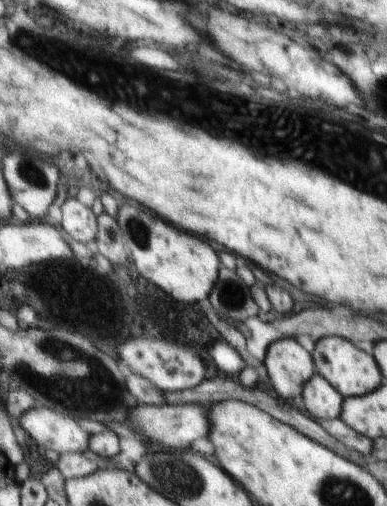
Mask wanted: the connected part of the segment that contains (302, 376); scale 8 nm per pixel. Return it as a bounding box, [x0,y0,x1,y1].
[264,337,314,398]

